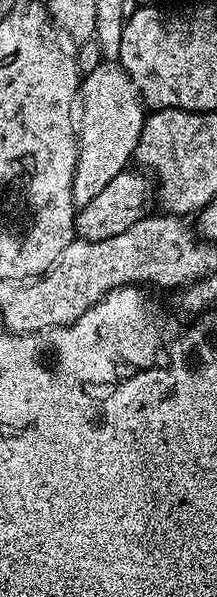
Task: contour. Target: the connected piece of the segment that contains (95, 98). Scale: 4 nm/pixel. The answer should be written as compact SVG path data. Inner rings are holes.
M105 59L94 71L90 71L80 83L79 96L86 104L92 105L78 117L78 148L76 150L76 170L72 184L73 206L81 207L90 203L94 195L105 190L106 185L119 173L129 168L135 158L138 139L142 135L142 127L146 116L146 106L140 99L138 87L130 79L130 75L115 60Z

